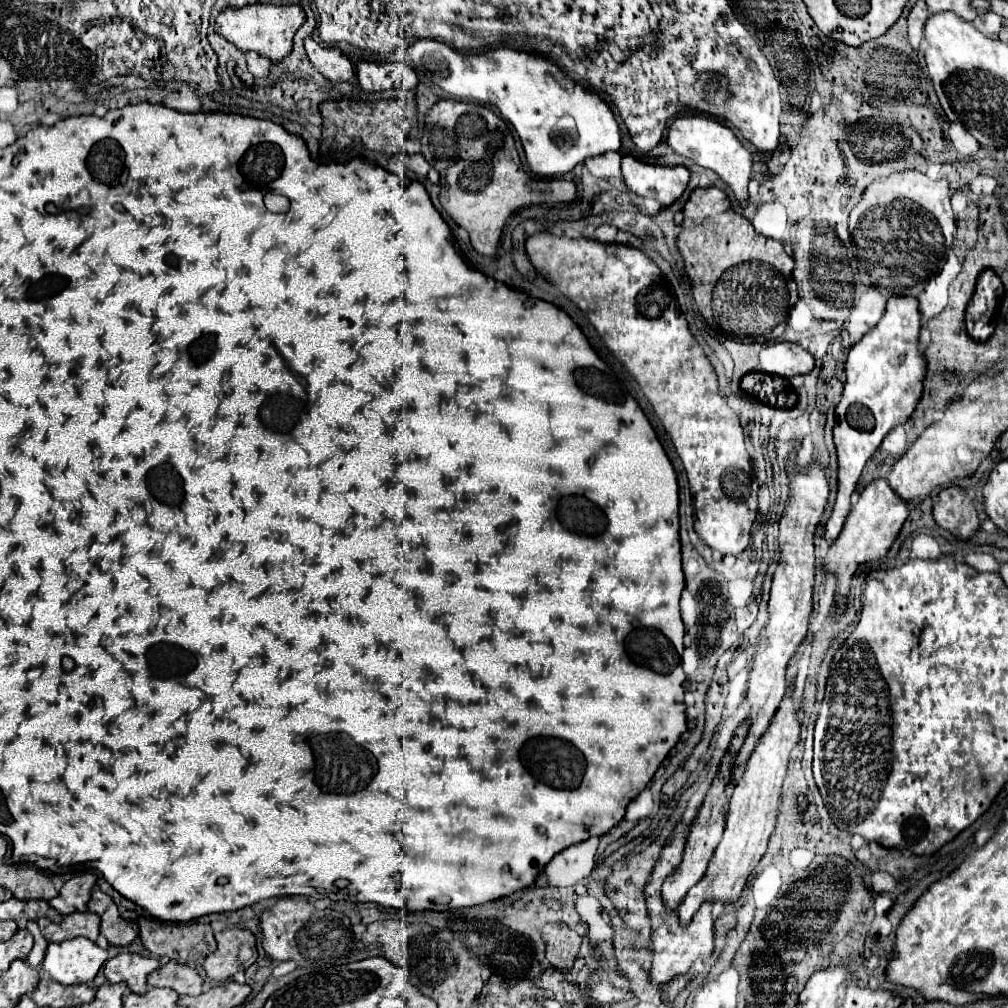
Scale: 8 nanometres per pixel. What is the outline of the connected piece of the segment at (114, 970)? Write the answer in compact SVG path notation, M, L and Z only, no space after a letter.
M121 953L105 963L105 977L109 983L127 983L127 987L143 995L147 991L147 975L159 967L155 957L143 957L137 953Z

